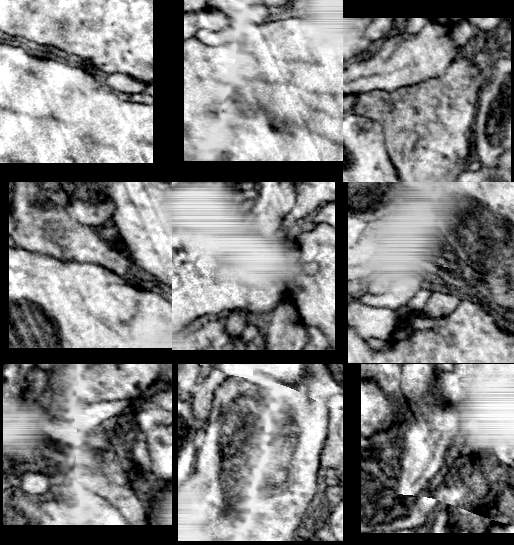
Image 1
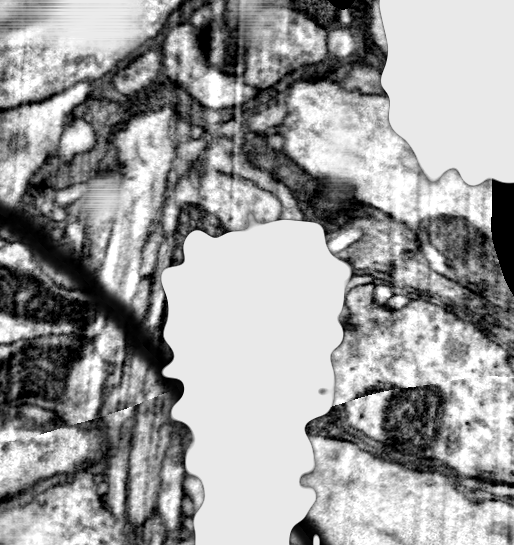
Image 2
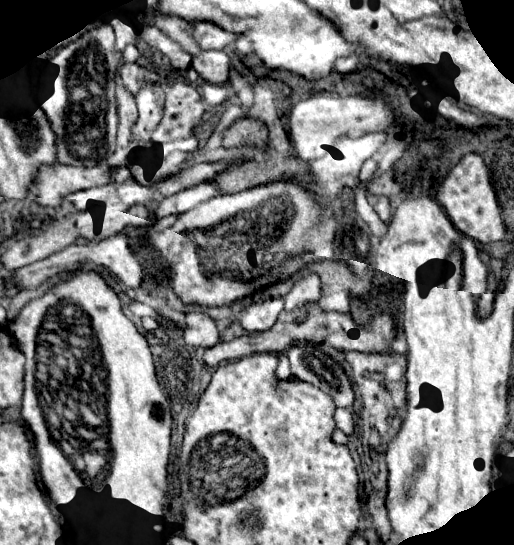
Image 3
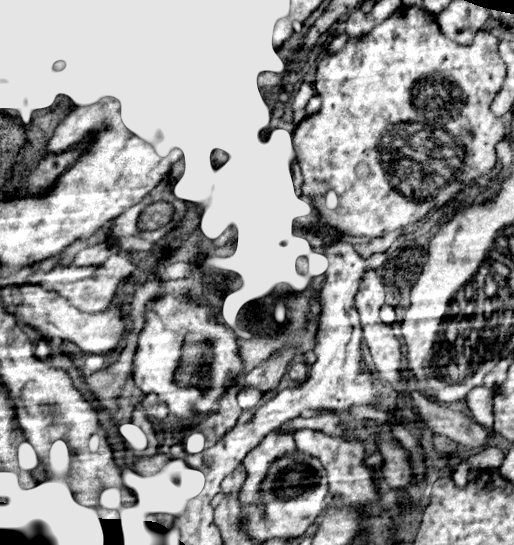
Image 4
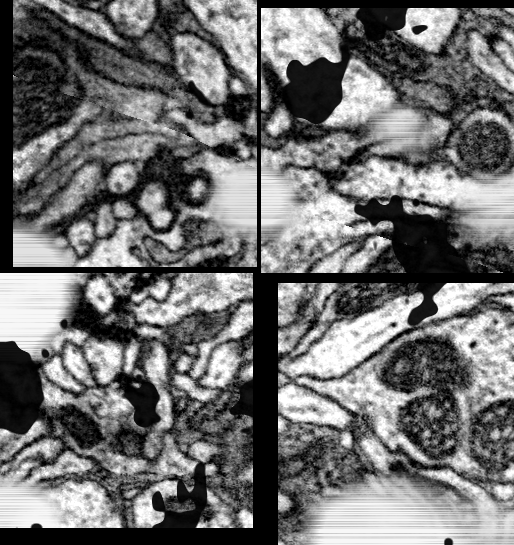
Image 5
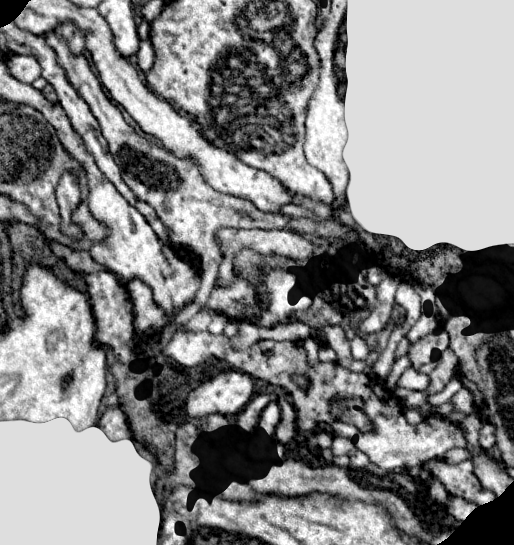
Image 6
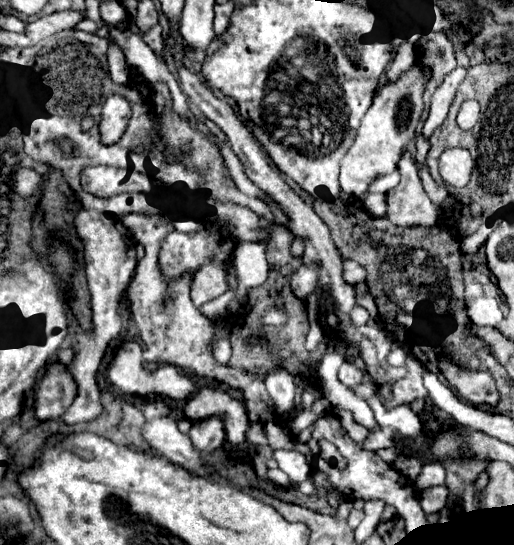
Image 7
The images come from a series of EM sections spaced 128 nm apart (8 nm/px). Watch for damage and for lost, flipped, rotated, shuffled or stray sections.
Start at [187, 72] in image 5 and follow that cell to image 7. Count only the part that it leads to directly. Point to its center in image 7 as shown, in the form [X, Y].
[57, 390]

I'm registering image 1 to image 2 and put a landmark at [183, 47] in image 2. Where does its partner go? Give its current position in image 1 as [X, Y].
[32, 384]

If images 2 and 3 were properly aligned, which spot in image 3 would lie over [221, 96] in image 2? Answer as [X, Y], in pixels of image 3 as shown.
[401, 172]

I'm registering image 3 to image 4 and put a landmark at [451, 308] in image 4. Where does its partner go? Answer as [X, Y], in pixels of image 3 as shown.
[103, 373]

